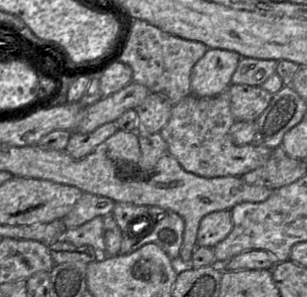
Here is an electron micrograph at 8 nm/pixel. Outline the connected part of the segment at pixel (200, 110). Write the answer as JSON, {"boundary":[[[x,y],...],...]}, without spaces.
{"boundary":[[[226,89],[213,97],[189,94],[173,105],[167,124],[159,132],[167,144],[167,154],[173,156],[184,170],[205,178],[240,177],[264,165],[272,149],[254,145],[236,145],[230,128],[235,119],[230,109],[230,93]]]}

